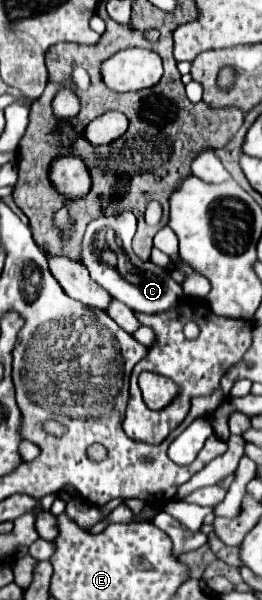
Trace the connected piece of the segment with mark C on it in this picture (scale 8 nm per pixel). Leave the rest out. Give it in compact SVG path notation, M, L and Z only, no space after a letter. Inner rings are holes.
M122 212L122 214L114 214L114 216L100 216L96 220L92 220L84 232L84 238L82 238L82 252L80 252L80 264L84 264L90 272L90 278L100 284L112 298L120 300L122 304L126 304L128 308L132 308L134 312L164 312L168 310L170 306L174 306L174 302L178 302L182 298L182 288L180 284L176 284L170 274L152 264L152 262L142 262L134 252L132 252L132 239L137 229L137 219L132 212ZM106 232L114 232L116 236L116 244L120 246L120 250L124 250L126 258L130 260L130 264L134 266L132 272L128 274L120 274L120 270L116 268L116 264L108 264L104 260L104 244L100 242L102 240L102 234Z

